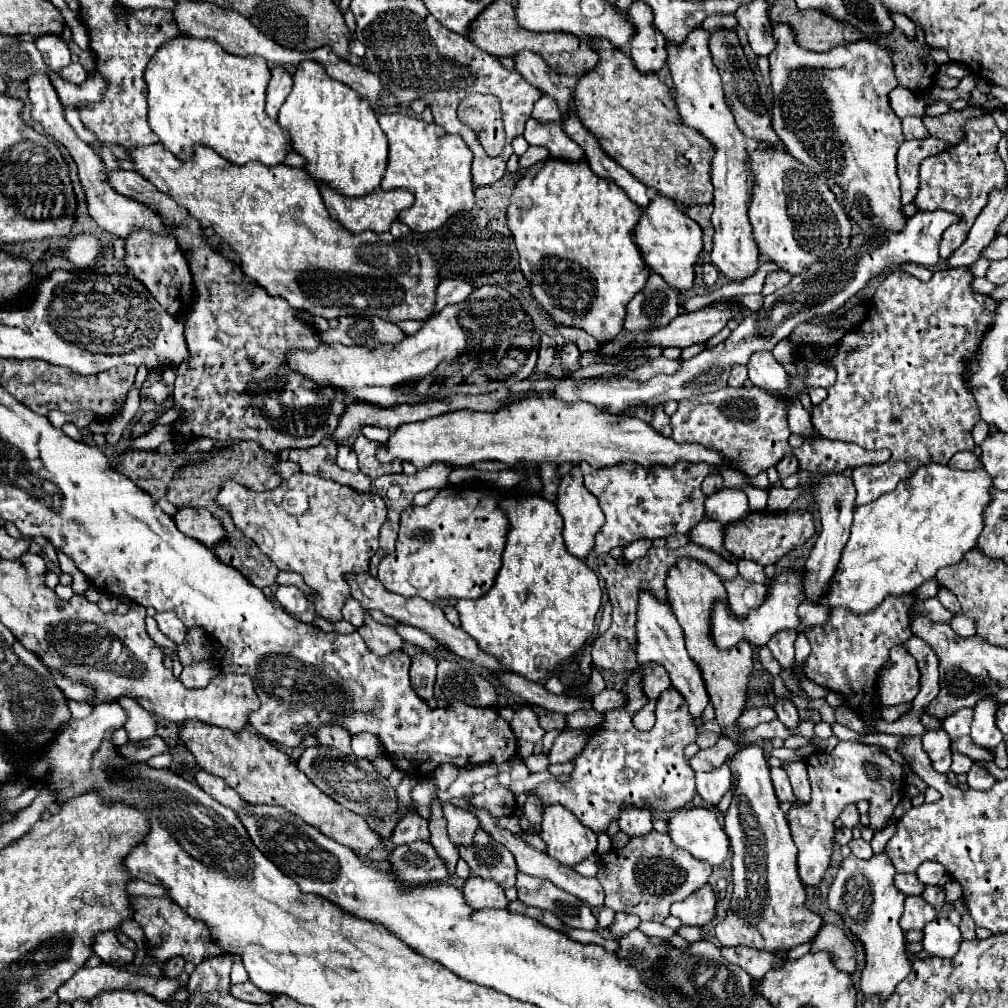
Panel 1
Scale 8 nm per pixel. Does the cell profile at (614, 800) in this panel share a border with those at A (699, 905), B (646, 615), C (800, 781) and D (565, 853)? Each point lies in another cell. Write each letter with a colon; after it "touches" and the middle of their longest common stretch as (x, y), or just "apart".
A: apart
B: touches (684, 701)
C: apart
D: touches (573, 814)

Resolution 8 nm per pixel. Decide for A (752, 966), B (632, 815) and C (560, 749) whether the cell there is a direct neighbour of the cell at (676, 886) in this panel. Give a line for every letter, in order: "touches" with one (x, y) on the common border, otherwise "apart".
A: apart
B: touches (644, 835)
C: apart

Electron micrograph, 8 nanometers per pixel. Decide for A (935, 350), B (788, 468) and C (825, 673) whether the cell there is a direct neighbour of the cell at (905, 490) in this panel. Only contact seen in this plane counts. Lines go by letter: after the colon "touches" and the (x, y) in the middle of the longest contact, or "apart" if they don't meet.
A: touches (901, 481)
B: apart
C: touches (875, 606)

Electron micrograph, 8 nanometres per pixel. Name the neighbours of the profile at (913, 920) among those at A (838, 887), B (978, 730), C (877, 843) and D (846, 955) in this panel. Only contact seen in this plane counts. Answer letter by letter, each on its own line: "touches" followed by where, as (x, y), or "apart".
A: touches (901, 915)
B: apart
C: apart
D: apart

